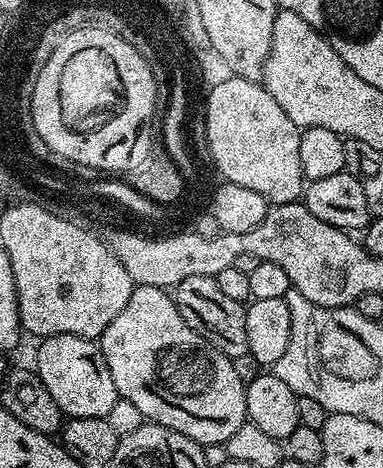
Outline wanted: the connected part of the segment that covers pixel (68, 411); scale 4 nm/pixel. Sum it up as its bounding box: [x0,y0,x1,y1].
[33,335,119,418]

